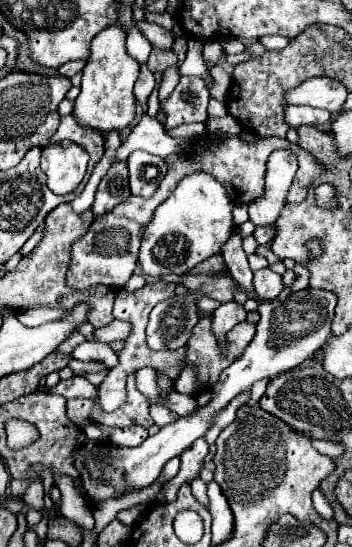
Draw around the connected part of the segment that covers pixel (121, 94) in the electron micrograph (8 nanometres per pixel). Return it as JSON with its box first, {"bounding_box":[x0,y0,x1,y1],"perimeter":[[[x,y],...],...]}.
{"bounding_box":[73,26,139,136],"perimeter":[[[109,26],[99,32],[91,42],[91,56],[83,68],[81,94],[75,100],[73,116],[83,128],[101,132],[103,136],[111,130],[119,134],[135,120],[135,96],[133,84],[139,76],[139,62],[133,60],[125,50],[125,34],[117,26]]]}

